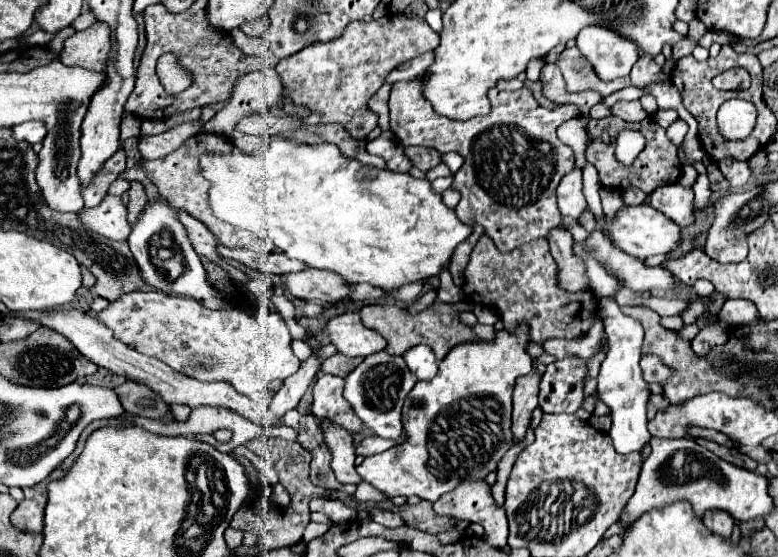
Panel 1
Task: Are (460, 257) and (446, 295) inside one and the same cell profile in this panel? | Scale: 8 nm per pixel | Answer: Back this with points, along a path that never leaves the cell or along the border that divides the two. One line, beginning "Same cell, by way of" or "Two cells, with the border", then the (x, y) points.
Two cells, with the border (448, 266), (453, 282), (455, 283), (457, 288), (461, 288)

